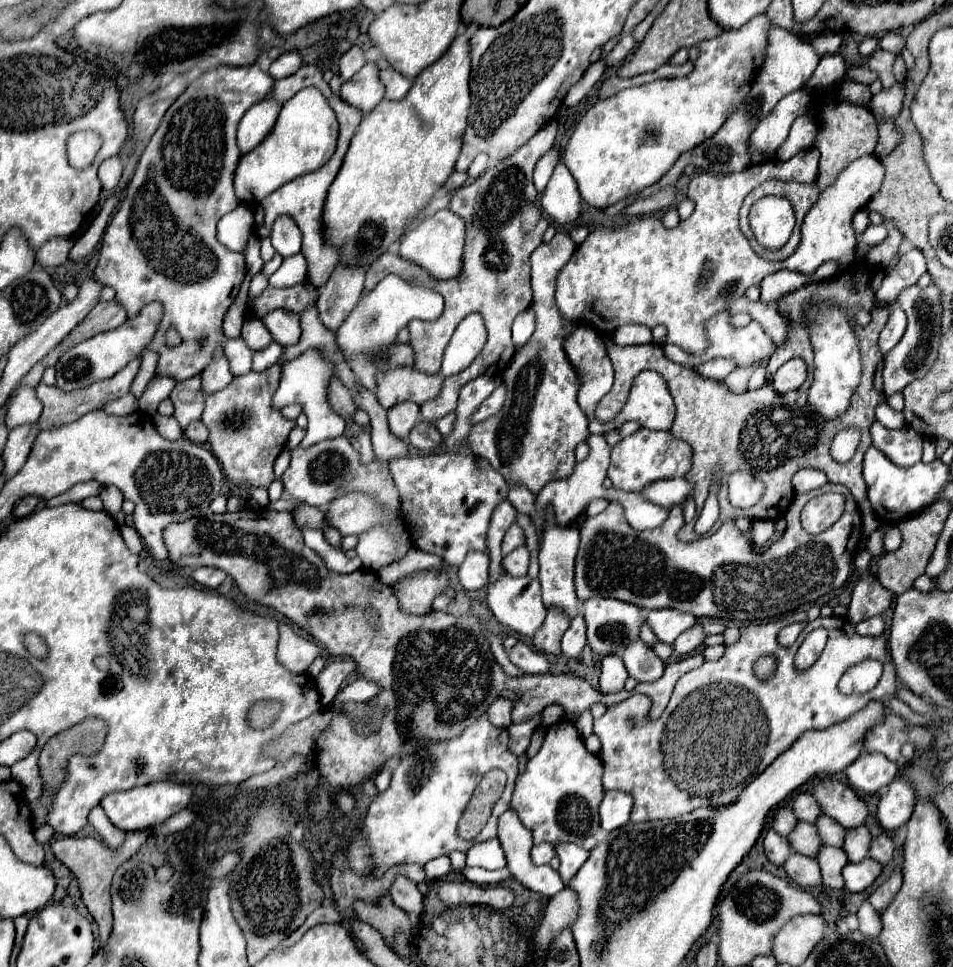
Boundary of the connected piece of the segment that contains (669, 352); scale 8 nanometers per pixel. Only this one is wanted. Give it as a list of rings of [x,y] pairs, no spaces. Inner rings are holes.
[[[719,312],[715,314],[707,324],[705,324],[705,336],[707,336],[707,350],[705,354],[699,354],[699,356],[693,356],[685,350],[681,350],[681,346],[673,346],[673,344],[667,344],[663,346],[665,350],[665,356],[671,360],[671,362],[677,362],[681,366],[685,364],[701,364],[701,362],[707,362],[707,360],[715,360],[715,358],[731,358],[737,362],[737,368],[745,368],[745,366],[751,366],[755,362],[765,362],[771,358],[771,354],[777,350],[775,342],[765,334],[765,330],[761,328],[759,322],[749,322],[745,328],[733,328],[729,324],[729,312]]]

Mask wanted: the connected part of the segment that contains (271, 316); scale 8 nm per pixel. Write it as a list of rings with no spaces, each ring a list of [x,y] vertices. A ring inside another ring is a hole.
[[[271,310],[261,318],[265,322],[265,328],[273,334],[273,340],[281,346],[291,346],[299,342],[301,336],[301,324],[299,324],[299,314],[291,310]]]

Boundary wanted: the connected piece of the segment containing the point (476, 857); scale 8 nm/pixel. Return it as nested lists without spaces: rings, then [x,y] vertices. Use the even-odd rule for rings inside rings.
[[[497,838],[479,842],[467,852],[467,866],[479,866],[485,870],[501,870],[507,866],[503,850]]]

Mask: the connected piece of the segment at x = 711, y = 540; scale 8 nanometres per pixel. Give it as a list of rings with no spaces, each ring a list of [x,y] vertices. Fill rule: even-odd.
[[[829,482],[823,488],[795,494],[784,517],[787,527],[783,536],[765,552],[755,552],[743,532],[737,530],[735,520],[725,520],[711,536],[683,544],[677,540],[677,532],[685,524],[681,506],[673,506],[661,526],[635,532],[625,520],[623,506],[611,502],[601,514],[587,518],[579,528],[581,544],[575,560],[577,596],[581,602],[603,596],[635,604],[643,610],[675,608],[691,612],[697,618],[711,616],[741,622],[769,620],[803,604],[813,604],[817,598],[843,586],[849,578],[853,554],[861,540],[861,512],[845,486]],[[831,490],[847,498],[843,516],[825,532],[807,536],[799,524],[801,508],[813,496]]]

